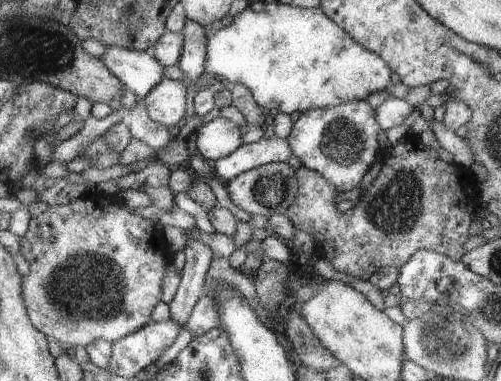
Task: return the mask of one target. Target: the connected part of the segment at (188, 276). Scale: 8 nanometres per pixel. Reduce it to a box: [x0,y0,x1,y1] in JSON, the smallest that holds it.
[169,241,214,326]

